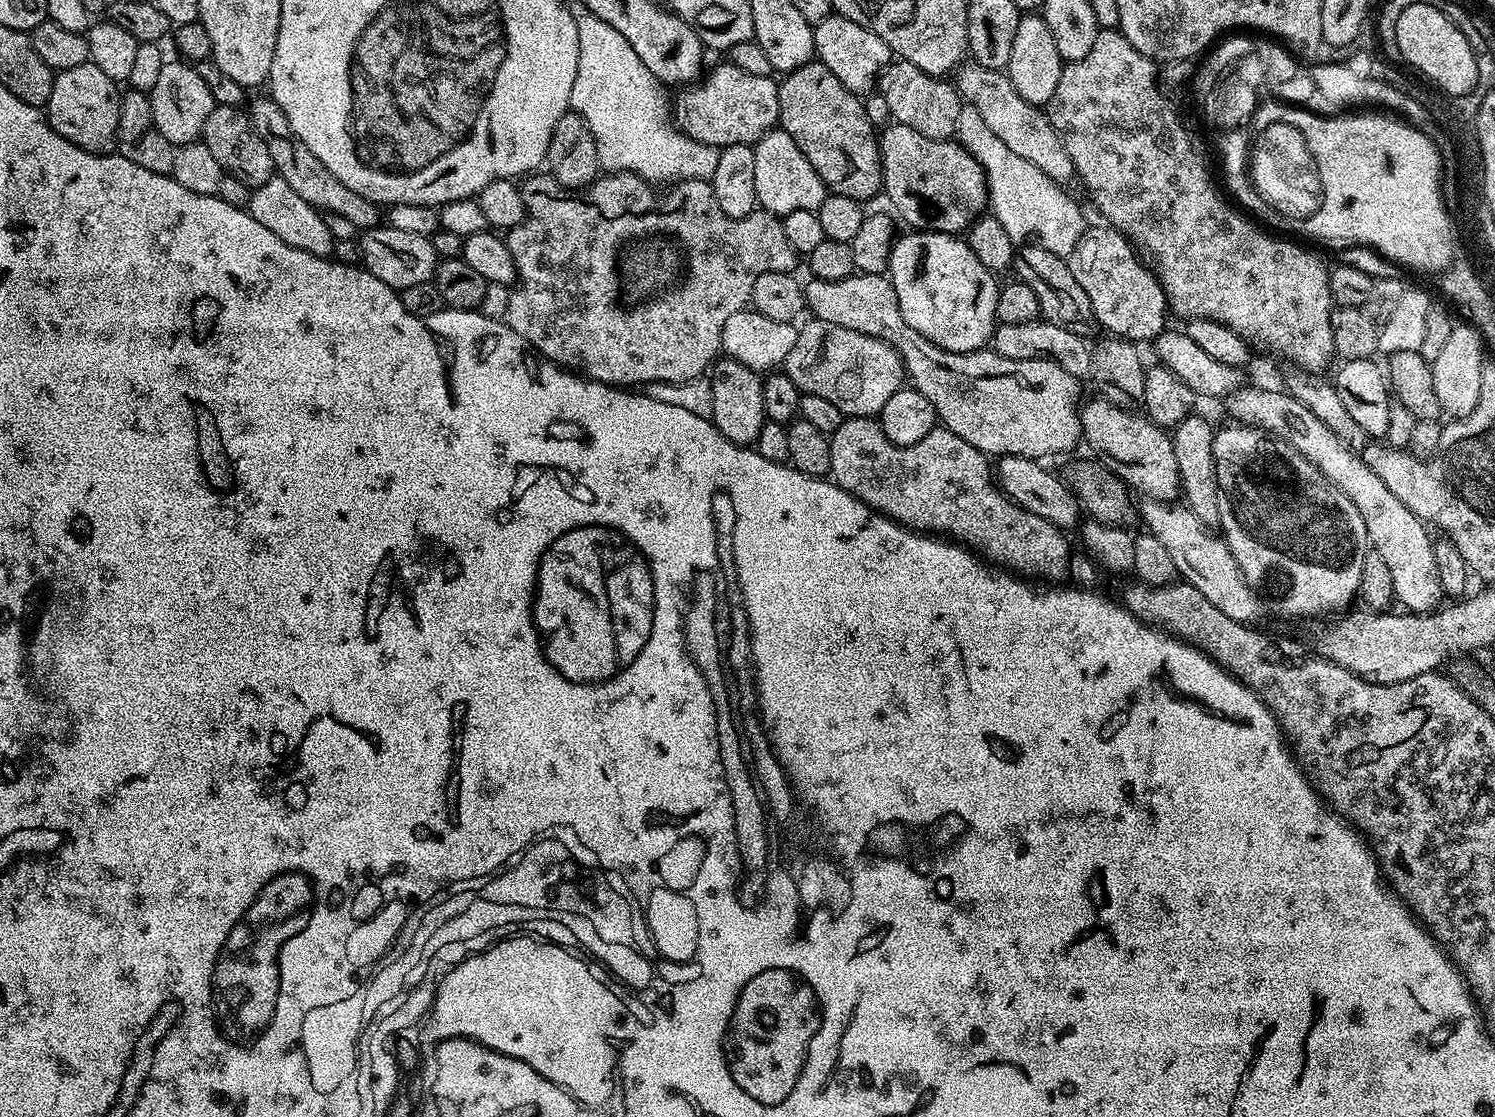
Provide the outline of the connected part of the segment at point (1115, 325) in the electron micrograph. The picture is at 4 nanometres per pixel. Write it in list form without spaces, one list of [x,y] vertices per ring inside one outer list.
[[[1088,226],[1074,246],[1074,250],[1066,258],[1070,266],[1070,274],[1074,274],[1075,280],[1082,285],[1086,298],[1090,298],[1092,314],[1097,325],[1105,328],[1105,333],[1121,340],[1141,342],[1140,340],[1155,341],[1166,328],[1164,319],[1170,316],[1168,307],[1168,295],[1162,290],[1159,277],[1151,267],[1148,268],[1136,257],[1137,249],[1131,240],[1119,232],[1117,228],[1103,226],[1104,228],[1093,228]]]

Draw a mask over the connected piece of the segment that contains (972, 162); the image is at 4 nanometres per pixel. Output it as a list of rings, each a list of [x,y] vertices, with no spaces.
[[[895,122],[889,123],[887,127],[879,133],[880,142],[880,169],[884,175],[884,186],[882,189],[883,195],[888,195],[890,203],[896,207],[895,215],[908,223],[907,227],[912,230],[921,232],[951,232],[953,234],[967,233],[968,227],[972,225],[980,215],[989,207],[989,184],[984,174],[984,168],[972,157],[960,143],[955,139],[950,140],[935,140],[934,138],[925,138],[923,134],[918,134],[918,130],[910,130],[910,126],[902,126]]]

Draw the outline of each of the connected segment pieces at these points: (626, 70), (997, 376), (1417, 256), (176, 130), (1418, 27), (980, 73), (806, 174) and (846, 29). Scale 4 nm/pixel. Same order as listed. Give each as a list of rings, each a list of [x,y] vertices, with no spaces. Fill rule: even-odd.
[[[583,6],[573,7],[572,17],[578,26],[578,50],[580,53],[578,54],[578,74],[574,78],[574,90],[570,94],[570,108],[571,111],[578,113],[582,118],[586,118],[586,122],[590,126],[590,134],[594,134],[594,142],[598,146],[598,158],[600,159],[601,169],[608,174],[614,172],[632,172],[634,175],[641,176],[643,180],[649,181],[656,186],[660,186],[663,180],[668,180],[667,182],[679,182],[681,180],[711,181],[714,170],[718,166],[720,149],[690,138],[687,132],[677,127],[671,119],[668,121],[664,117],[664,111],[667,108],[669,111],[670,100],[664,97],[665,89],[662,87],[660,81],[654,78],[654,74],[650,74],[650,70],[646,70],[642,58],[638,58],[638,54],[634,54],[634,46],[630,46],[630,42],[626,42],[626,38],[622,38],[622,34],[618,34],[618,30],[614,30],[614,26],[610,26],[610,22],[602,22],[602,18],[594,15],[589,8]]]
[[[857,271],[841,280],[809,279],[804,284],[804,303],[807,311],[822,322],[834,322],[834,326],[846,326],[846,330],[858,330],[858,334],[873,336],[892,345],[901,356],[909,377],[914,379],[914,387],[934,406],[936,419],[943,427],[949,428],[958,438],[970,442],[989,458],[1001,456],[1025,456],[1040,460],[1055,452],[1068,452],[1082,440],[1080,430],[1080,408],[1076,404],[1077,377],[1066,374],[1062,366],[1053,360],[1015,360],[1002,358],[985,346],[979,352],[951,352],[942,346],[934,346],[918,330],[906,326],[902,318],[902,306],[898,306],[898,294],[891,279],[878,273]]]
[[[1264,102],[1256,109],[1258,118],[1282,118],[1283,120],[1293,120],[1295,124],[1300,124],[1304,128],[1304,136],[1308,136],[1308,144],[1312,144],[1312,152],[1316,152],[1316,160],[1320,160],[1320,172],[1324,176],[1324,192],[1328,192],[1328,200],[1324,200],[1324,209],[1320,211],[1320,216],[1316,220],[1311,220],[1306,226],[1303,235],[1310,238],[1317,236],[1320,240],[1348,240],[1349,245],[1371,246],[1381,256],[1397,265],[1405,268],[1417,268],[1420,272],[1443,273],[1454,259],[1454,229],[1452,219],[1444,210],[1444,197],[1440,194],[1440,181],[1442,179],[1442,161],[1440,159],[1439,147],[1434,143],[1433,137],[1427,131],[1419,132],[1419,127],[1405,122],[1392,114],[1385,114],[1380,110],[1352,110],[1347,114],[1320,115],[1309,111],[1304,106],[1293,106],[1285,102]]]
[[[169,59],[164,63],[158,82],[154,82],[152,87],[150,99],[154,110],[154,124],[158,126],[162,138],[179,146],[197,143],[203,137],[206,118],[210,118],[218,100],[212,97],[211,86],[192,69],[195,67],[191,63],[176,60]]]
[[[1420,3],[1406,6],[1406,10],[1398,14],[1396,37],[1400,60],[1417,68],[1426,79],[1433,80],[1446,97],[1452,98],[1472,87],[1476,76],[1473,61],[1478,57],[1477,53],[1467,41],[1466,34],[1439,7],[1433,4],[1422,6]]]
[[[965,62],[954,73],[954,87],[960,93],[961,101],[974,106],[975,110],[982,114],[983,121],[990,126],[992,133],[1013,153],[1038,166],[1042,173],[1048,175],[1056,184],[1068,186],[1071,180],[1077,179],[1074,162],[1062,138],[1054,130],[1047,111],[1043,107],[1026,102],[1026,98],[1022,98],[1022,94],[1014,90],[1007,71],[987,68],[975,62]]]
[[[773,130],[757,140],[754,154],[754,194],[757,205],[765,212],[783,218],[794,210],[816,212],[822,206],[826,189],[818,170],[810,166],[810,158],[802,154],[798,142],[782,130]]]
[[[827,16],[822,23],[815,25],[814,46],[816,56],[830,66],[830,71],[838,77],[838,82],[846,86],[846,90],[857,94],[868,94],[877,87],[880,72],[893,59],[893,52],[866,26],[858,26],[858,22],[850,22],[845,16]]]

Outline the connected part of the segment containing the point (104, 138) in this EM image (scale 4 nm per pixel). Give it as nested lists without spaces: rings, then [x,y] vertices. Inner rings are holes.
[[[90,62],[56,72],[46,105],[49,126],[87,152],[111,153],[117,147],[116,131],[120,121],[121,93],[116,92],[116,88],[117,81],[106,78],[106,74]]]

